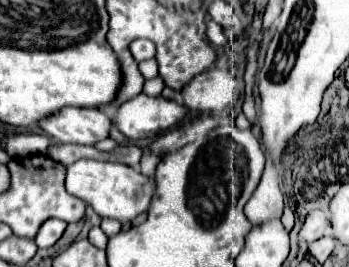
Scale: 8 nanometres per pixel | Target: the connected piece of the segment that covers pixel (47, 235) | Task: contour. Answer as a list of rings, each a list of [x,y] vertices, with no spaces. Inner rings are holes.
[[[48,218],[48,222],[44,222],[36,234],[36,244],[38,248],[50,248],[58,242],[58,238],[64,234],[66,230],[66,222],[58,220],[58,218]]]

